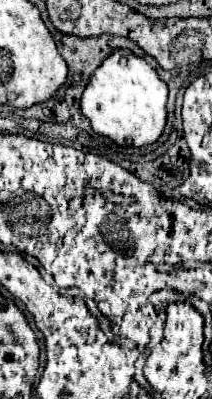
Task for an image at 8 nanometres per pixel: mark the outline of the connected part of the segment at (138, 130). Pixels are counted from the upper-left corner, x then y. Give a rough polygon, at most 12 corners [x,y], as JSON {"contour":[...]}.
{"contour":[[113,49],[81,113],[117,145],[163,133],[167,85],[145,59]]}

